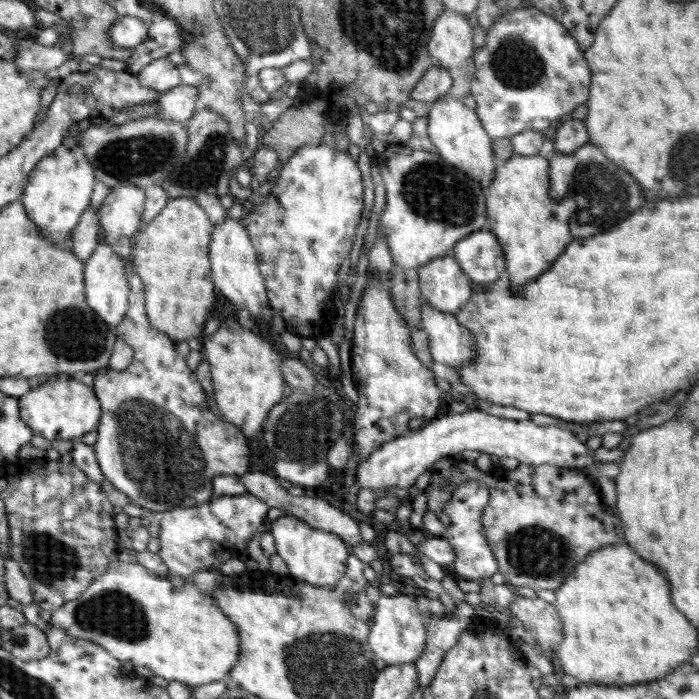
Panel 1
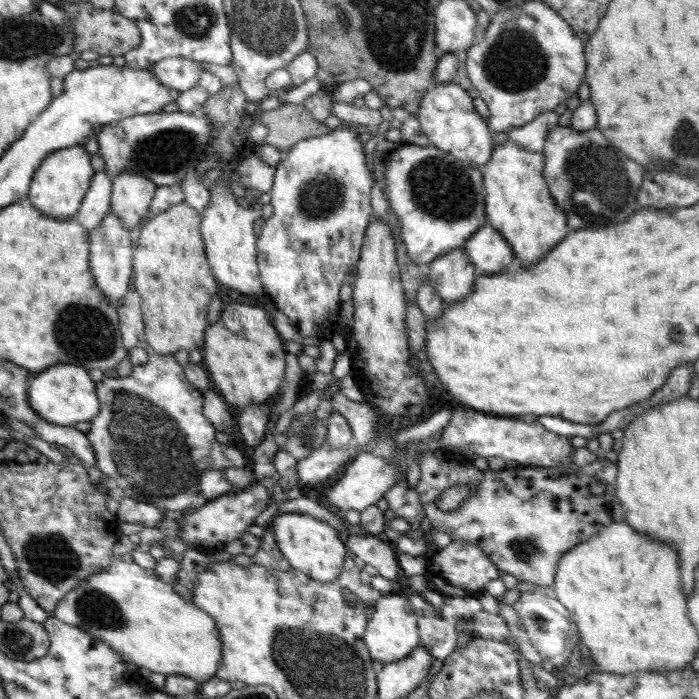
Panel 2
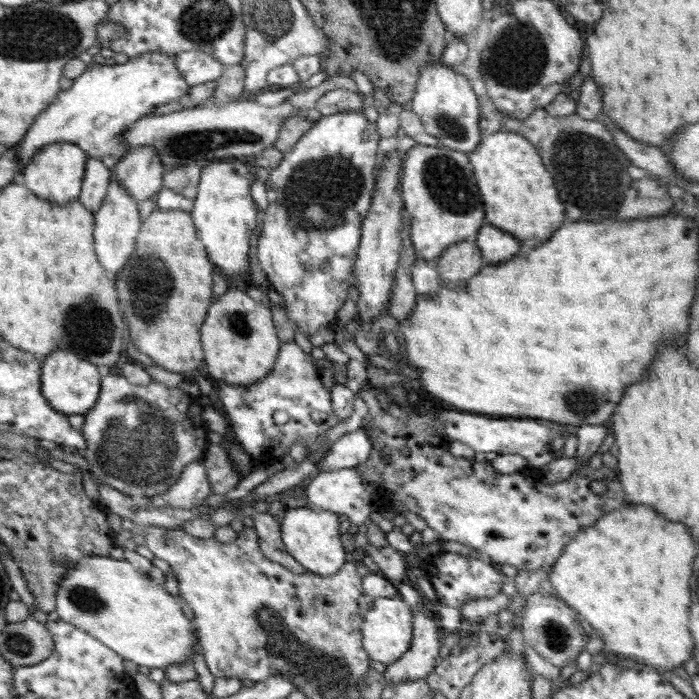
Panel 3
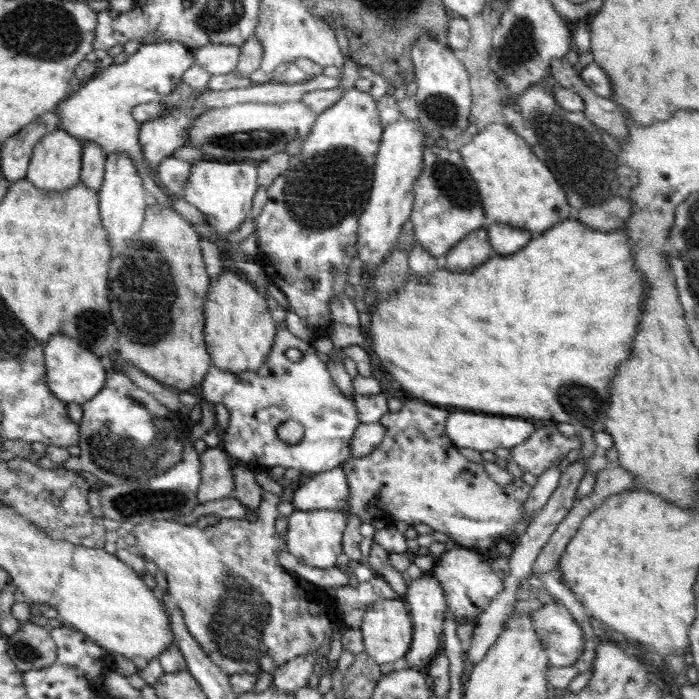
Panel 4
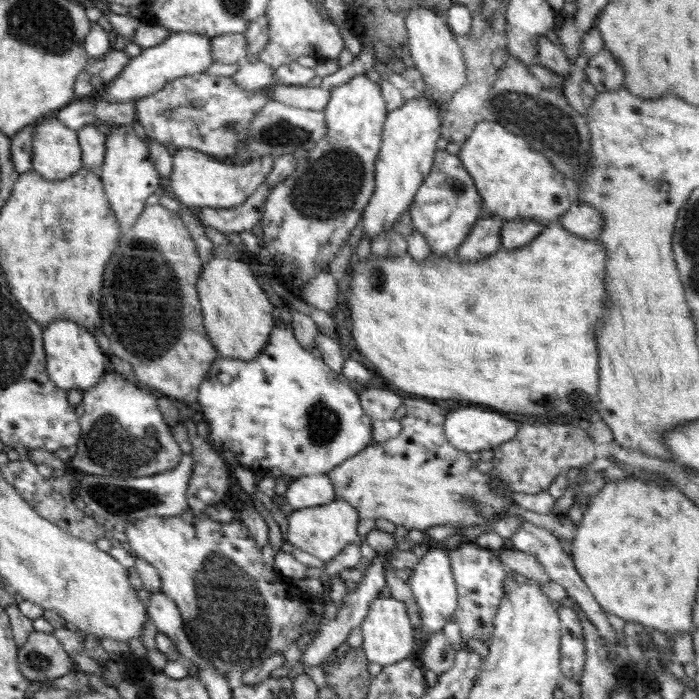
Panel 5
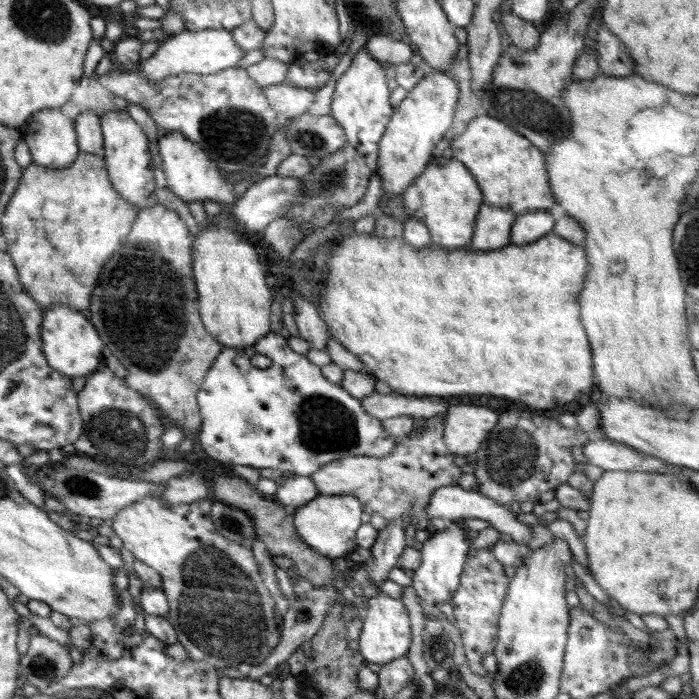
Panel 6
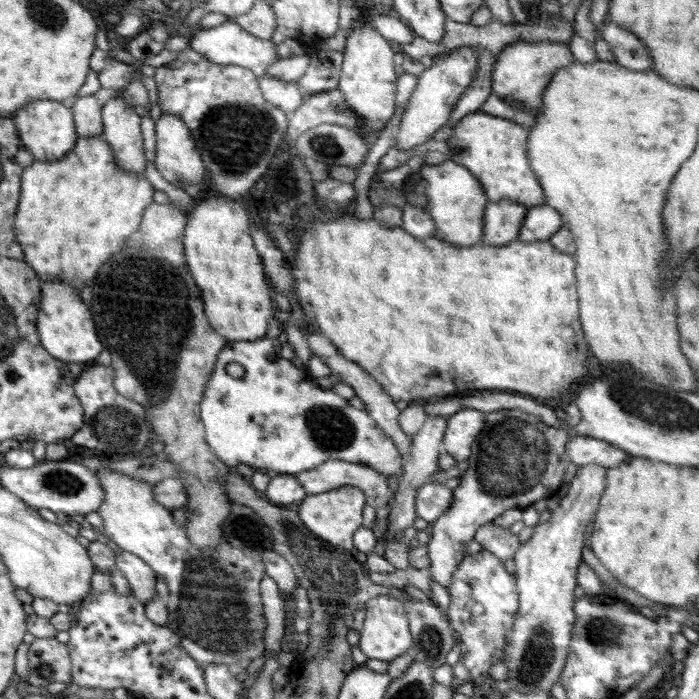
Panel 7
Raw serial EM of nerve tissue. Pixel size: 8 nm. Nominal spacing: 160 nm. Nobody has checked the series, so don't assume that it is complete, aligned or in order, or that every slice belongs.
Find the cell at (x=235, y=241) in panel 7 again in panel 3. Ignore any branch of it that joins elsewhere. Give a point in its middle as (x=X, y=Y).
(x=241, y=347)

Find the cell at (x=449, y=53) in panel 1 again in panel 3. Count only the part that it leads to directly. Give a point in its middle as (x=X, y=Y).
(x=461, y=6)

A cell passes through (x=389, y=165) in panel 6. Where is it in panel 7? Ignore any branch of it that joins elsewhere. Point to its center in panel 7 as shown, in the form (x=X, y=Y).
(x=431, y=106)

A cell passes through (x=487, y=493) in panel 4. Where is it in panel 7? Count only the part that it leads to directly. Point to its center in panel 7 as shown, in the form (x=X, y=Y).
(x=326, y=477)

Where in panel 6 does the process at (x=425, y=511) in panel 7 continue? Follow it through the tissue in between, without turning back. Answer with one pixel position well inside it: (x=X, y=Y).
(x=455, y=502)

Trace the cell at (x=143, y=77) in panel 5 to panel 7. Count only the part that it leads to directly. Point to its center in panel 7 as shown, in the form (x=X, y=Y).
(x=230, y=44)

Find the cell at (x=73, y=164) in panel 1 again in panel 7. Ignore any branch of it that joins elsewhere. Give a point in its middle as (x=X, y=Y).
(x=46, y=127)

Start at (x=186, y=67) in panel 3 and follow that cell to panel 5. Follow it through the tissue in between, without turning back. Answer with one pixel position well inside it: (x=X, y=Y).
(x=231, y=49)

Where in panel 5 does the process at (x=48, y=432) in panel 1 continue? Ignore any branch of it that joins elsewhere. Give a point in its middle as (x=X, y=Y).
(x=75, y=361)

